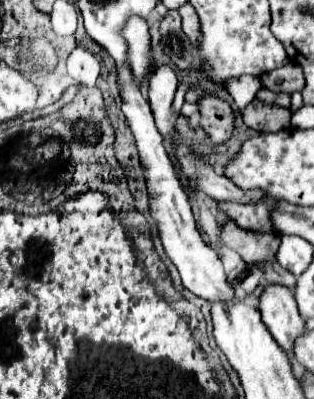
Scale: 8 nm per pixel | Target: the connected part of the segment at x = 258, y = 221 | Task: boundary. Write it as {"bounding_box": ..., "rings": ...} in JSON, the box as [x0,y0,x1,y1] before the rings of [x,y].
{"bounding_box":[221,202,273,230],"rings":[[[223,202],[221,210],[233,218],[241,228],[251,230],[273,230],[271,218],[267,218],[267,206],[239,206],[233,202]]]}

